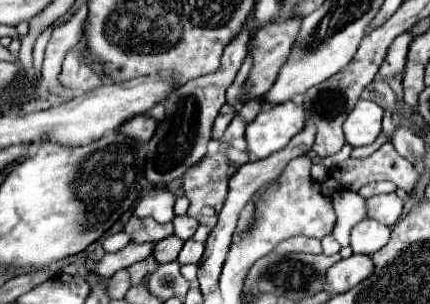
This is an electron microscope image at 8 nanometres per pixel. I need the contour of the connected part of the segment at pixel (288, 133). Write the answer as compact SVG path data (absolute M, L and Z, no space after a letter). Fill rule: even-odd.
M293 100L275 104L255 116L247 126L247 152L255 158L267 158L287 146L287 142L305 126L305 112Z

